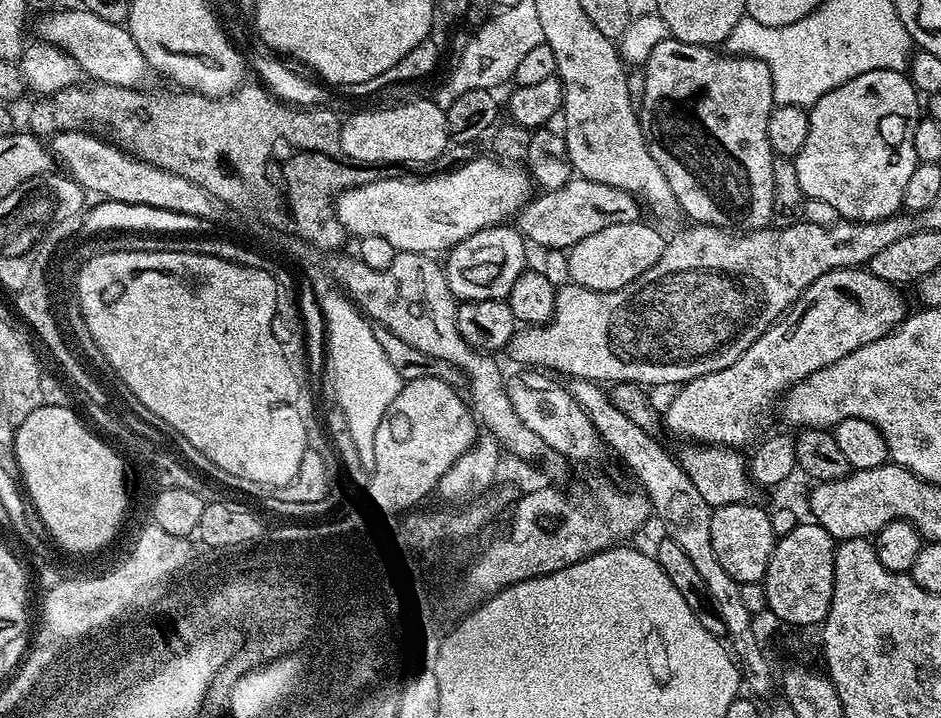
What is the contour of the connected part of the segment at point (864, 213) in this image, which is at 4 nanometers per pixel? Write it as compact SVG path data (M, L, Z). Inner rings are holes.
M885 68L882 70L870 70L866 74L858 74L858 78L850 78L850 82L842 82L842 86L830 90L830 94L822 94L822 98L818 98L818 102L812 105L808 113L810 130L806 134L806 142L802 142L802 150L794 158L798 174L798 183L805 197L809 200L826 202L827 205L834 206L840 220L874 222L875 220L885 220L888 216L897 215L897 213L901 211L904 202L906 182L910 179L910 174L914 172L918 163L916 155L914 154L912 135L914 134L914 126L921 119L921 97L918 95L911 79L909 79L904 72L895 72L894 70L886 70Z

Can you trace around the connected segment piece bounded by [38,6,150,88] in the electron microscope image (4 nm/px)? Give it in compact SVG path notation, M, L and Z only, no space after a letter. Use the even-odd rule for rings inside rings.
M83 7L52 13L41 22L38 32L43 43L66 49L91 81L134 88L143 85L146 74L149 75L148 64L127 27L108 22Z

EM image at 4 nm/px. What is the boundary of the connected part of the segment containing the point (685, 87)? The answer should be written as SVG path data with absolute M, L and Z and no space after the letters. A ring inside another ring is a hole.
M671 38L658 42L654 50L650 50L648 59L642 65L644 71L644 97L638 100L638 113L641 130L644 132L645 144L658 162L659 169L666 174L666 182L670 182L670 190L674 190L674 198L679 211L689 216L689 221L698 224L709 224L715 228L739 230L741 233L752 232L756 228L766 228L773 223L772 207L774 206L774 179L771 173L774 153L766 138L766 126L770 122L770 114L774 107L772 102L772 79L766 62L756 60L753 56L734 56L707 44L691 44Z

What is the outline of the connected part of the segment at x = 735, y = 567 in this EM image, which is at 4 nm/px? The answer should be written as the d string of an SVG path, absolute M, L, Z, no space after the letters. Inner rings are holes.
M756 502L722 505L712 509L710 542L714 546L714 554L718 554L722 570L726 570L726 574L730 574L730 578L734 578L739 585L763 581L777 539L774 530L770 530L769 513L763 512Z

